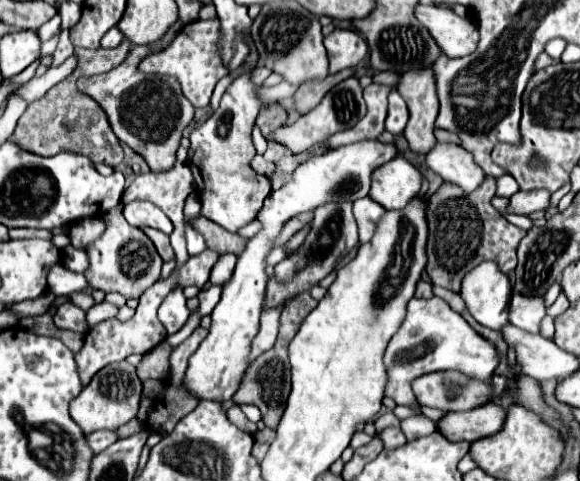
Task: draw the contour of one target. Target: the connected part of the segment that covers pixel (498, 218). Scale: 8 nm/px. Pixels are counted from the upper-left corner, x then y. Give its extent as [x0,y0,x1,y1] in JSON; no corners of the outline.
[427,177,525,291]

